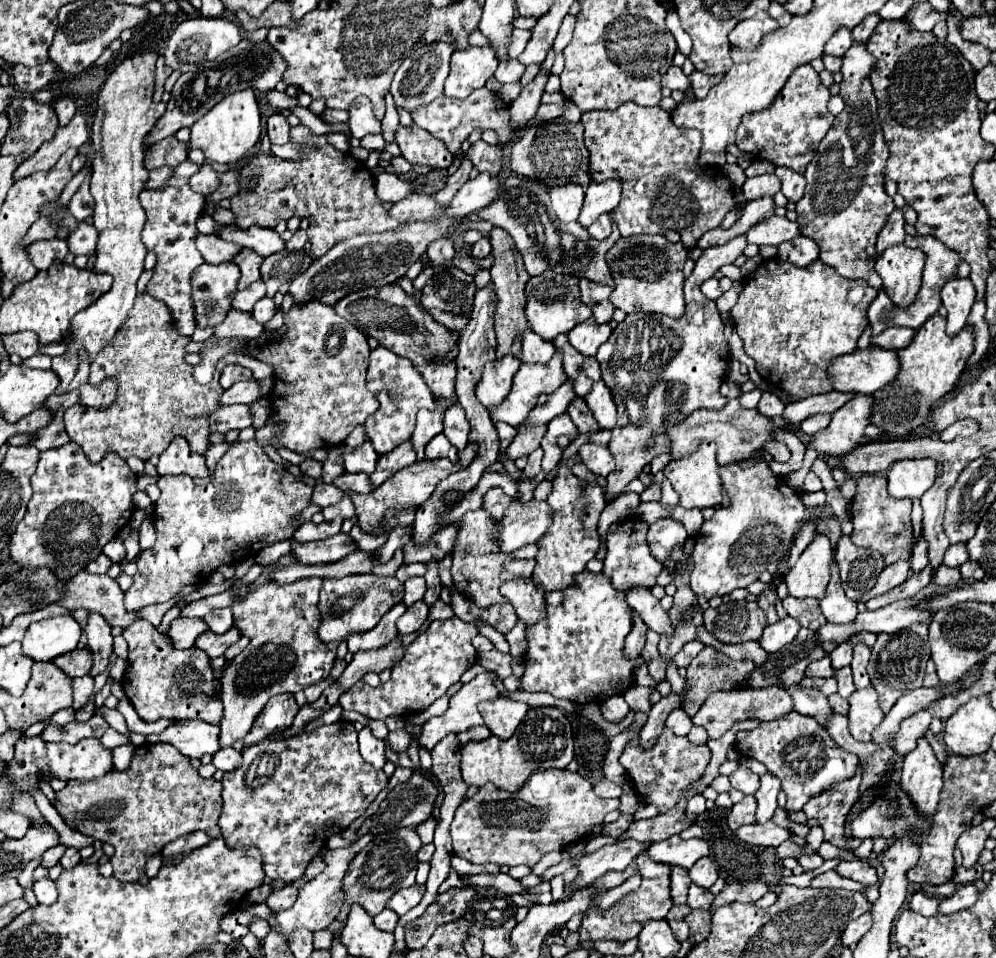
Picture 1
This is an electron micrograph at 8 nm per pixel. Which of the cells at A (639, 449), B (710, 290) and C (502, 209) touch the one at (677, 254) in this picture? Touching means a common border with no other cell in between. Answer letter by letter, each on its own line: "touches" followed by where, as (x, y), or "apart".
A: touches (666, 314)
B: apart
C: touches (606, 261)

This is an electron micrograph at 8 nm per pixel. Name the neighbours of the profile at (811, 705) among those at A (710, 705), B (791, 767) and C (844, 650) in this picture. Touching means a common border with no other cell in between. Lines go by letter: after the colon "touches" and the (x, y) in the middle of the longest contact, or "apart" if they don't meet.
A: touches (790, 697)
B: touches (810, 716)
C: apart

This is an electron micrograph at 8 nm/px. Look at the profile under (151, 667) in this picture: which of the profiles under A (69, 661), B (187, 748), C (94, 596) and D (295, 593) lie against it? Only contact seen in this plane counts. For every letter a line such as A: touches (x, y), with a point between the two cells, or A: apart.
A: apart
B: touches (198, 718)
C: touches (130, 624)
D: touches (222, 710)

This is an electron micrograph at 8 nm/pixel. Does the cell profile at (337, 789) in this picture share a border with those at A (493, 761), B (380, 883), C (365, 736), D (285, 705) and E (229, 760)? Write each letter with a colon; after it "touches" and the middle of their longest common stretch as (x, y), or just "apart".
A: apart
B: apart
C: touches (362, 755)
D: touches (258, 741)
E: touches (239, 766)

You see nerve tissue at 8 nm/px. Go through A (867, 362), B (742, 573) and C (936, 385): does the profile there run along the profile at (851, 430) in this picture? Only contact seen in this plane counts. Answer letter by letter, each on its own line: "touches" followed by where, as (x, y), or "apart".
A: touches (863, 394)
B: touches (794, 488)
C: touches (869, 410)

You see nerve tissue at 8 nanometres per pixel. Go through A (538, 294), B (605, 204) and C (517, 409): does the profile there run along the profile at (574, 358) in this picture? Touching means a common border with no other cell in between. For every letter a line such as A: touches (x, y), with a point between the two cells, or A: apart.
A: touches (558, 334)
B: apart
C: touches (562, 364)

